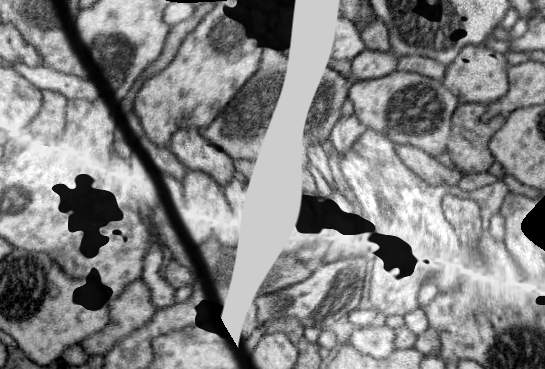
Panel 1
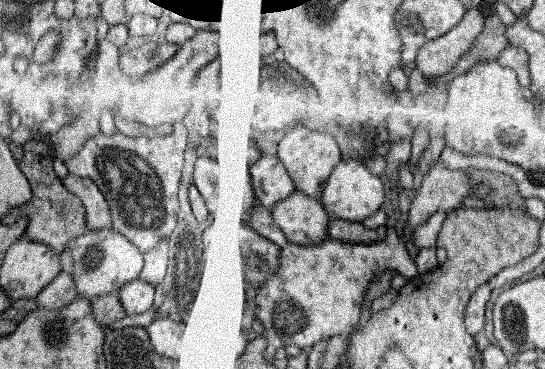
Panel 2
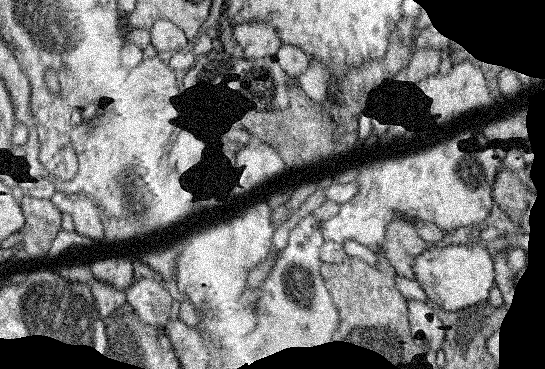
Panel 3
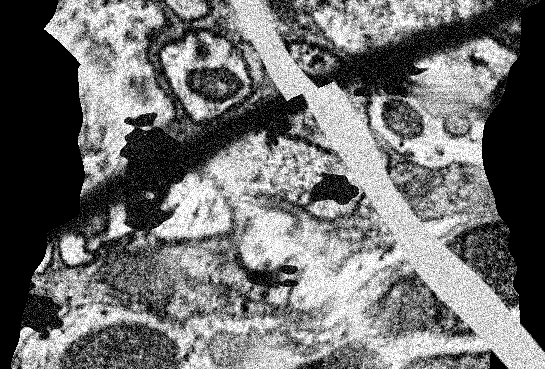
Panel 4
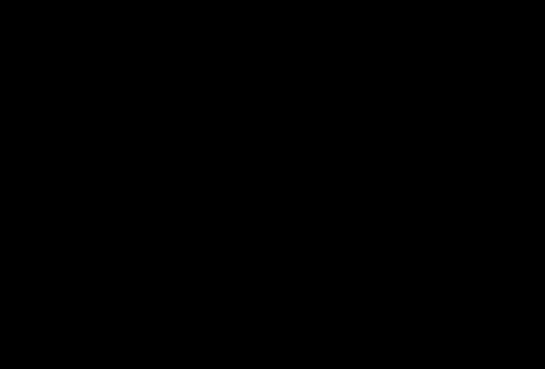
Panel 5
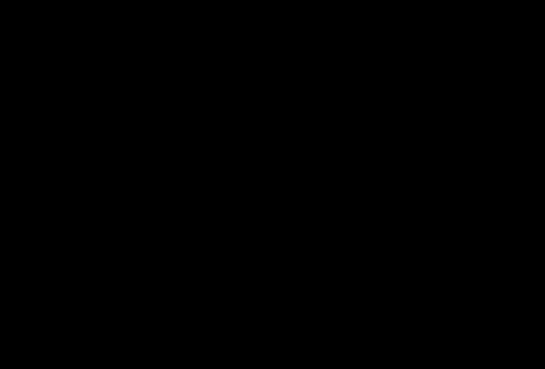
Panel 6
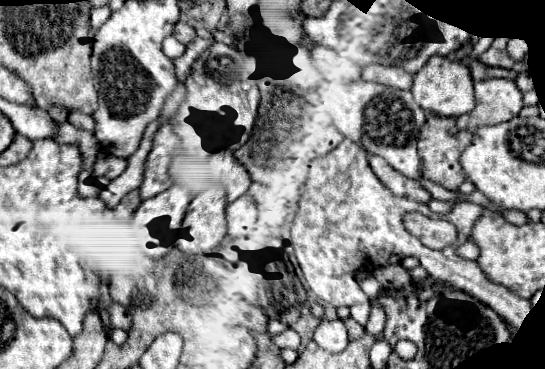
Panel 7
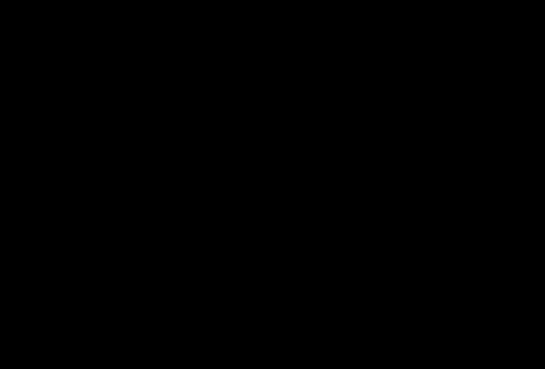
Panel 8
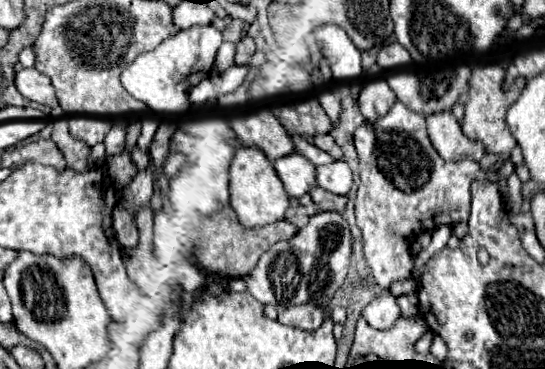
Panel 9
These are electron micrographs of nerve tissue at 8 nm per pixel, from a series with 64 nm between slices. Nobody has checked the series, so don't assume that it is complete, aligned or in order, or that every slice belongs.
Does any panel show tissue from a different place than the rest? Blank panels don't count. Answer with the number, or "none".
4

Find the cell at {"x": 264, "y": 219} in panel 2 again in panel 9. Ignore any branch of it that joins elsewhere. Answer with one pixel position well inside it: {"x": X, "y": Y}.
{"x": 318, "y": 158}

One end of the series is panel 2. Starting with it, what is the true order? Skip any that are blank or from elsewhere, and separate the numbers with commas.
2, 9, 3, 1, 7

